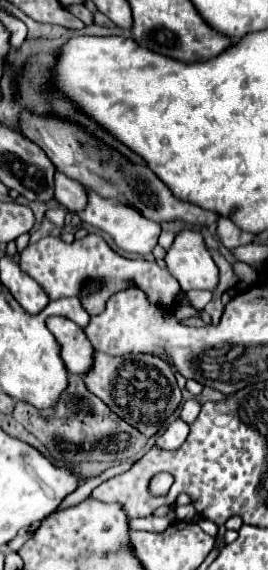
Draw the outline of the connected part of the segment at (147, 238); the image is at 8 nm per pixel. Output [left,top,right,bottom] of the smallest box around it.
[79,191,161,255]

